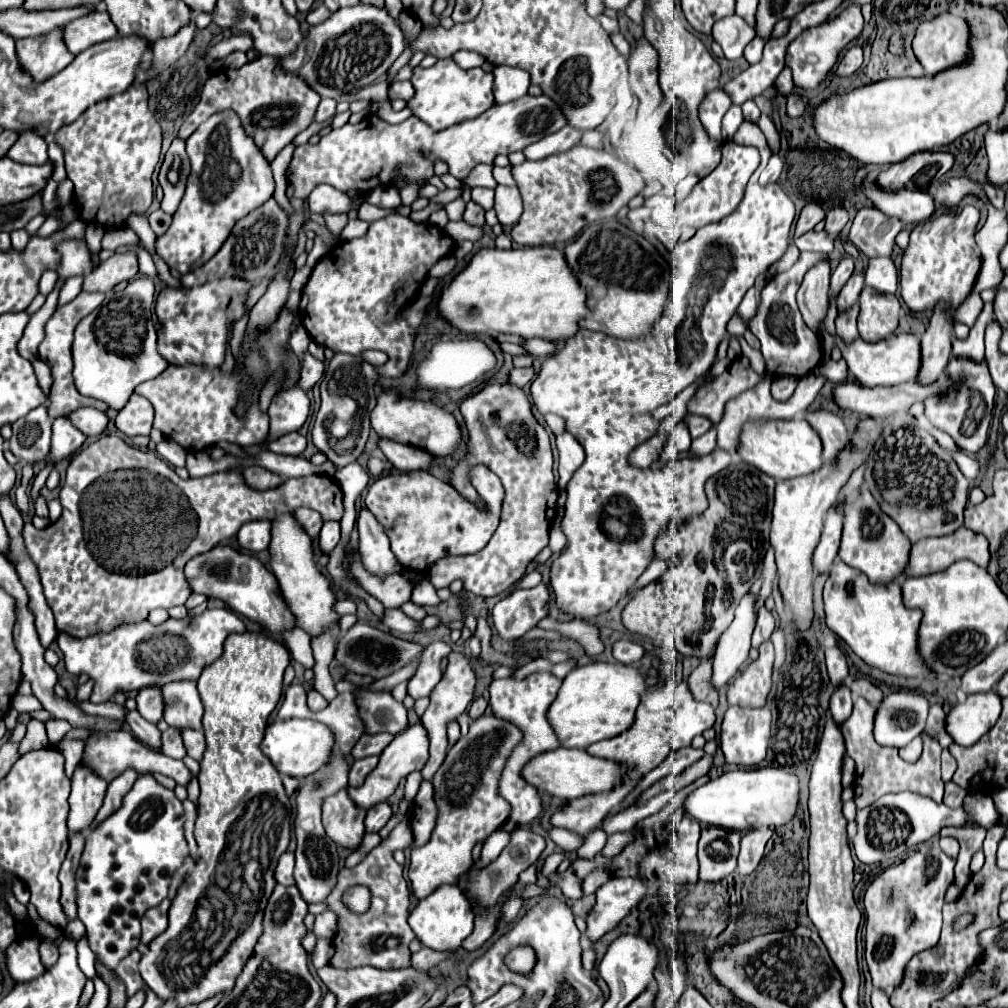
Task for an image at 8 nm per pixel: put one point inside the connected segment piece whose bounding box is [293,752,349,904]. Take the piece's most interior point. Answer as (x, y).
(316, 862)

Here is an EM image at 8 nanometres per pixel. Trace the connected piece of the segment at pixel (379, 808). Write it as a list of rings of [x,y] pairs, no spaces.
[[[387,802],[375,804],[375,806],[367,812],[367,818],[365,818],[365,828],[367,828],[367,832],[379,832],[379,830],[389,822],[391,816],[393,816],[393,812],[391,812],[391,806],[389,806]]]

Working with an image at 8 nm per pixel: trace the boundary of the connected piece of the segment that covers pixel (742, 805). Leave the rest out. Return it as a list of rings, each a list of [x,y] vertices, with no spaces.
[[[757,768],[757,770],[731,770],[721,774],[715,780],[695,788],[685,800],[683,810],[691,818],[721,826],[727,830],[749,830],[757,826],[781,826],[793,820],[797,808],[799,782],[797,776],[787,774],[775,768]]]

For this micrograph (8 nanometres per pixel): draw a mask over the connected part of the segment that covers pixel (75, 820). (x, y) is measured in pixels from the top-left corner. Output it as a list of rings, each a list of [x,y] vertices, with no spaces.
[[[77,766],[71,778],[71,796],[69,796],[69,816],[67,816],[67,830],[69,834],[89,830],[91,822],[95,820],[107,784],[97,774],[89,774],[85,766]]]

